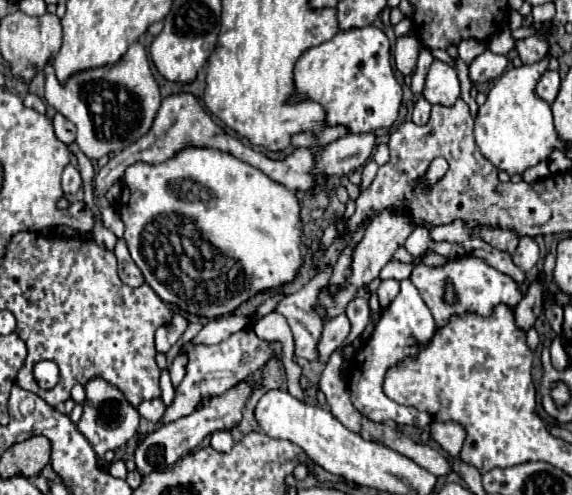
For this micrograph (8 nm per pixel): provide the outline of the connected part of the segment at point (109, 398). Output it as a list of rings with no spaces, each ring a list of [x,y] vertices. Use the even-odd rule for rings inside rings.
[[[92,379],[86,385],[84,415],[78,421],[78,431],[88,439],[88,443],[94,447],[98,457],[104,457],[106,451],[114,451],[126,441],[130,441],[138,431],[138,423],[140,423],[138,411],[132,405],[128,405],[124,395],[116,387],[110,387],[102,379]]]

